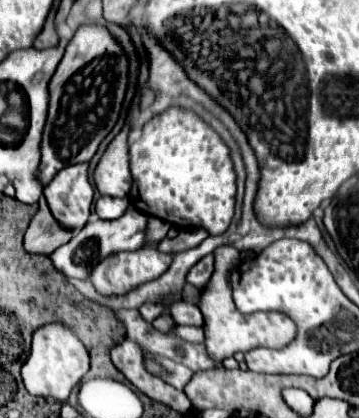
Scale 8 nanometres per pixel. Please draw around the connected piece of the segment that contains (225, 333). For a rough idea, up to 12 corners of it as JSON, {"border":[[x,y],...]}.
{"border":[[231,245],[213,251],[201,291],[205,349],[221,363],[251,347],[279,349],[295,337],[283,313],[241,315],[229,273]]}

